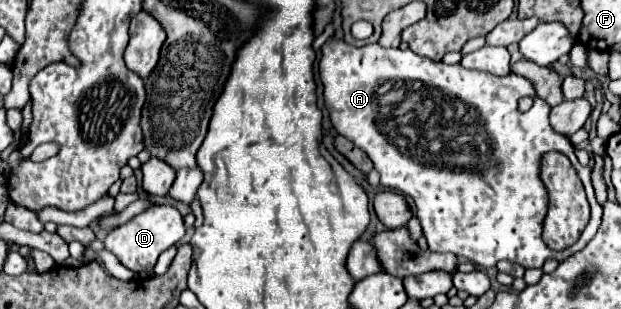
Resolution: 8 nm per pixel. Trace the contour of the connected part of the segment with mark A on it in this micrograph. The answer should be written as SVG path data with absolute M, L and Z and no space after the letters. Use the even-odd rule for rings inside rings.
M330 38L324 46L322 46L322 60L320 60L320 80L322 80L322 74L324 74L324 104L330 112L330 120L336 128L338 134L346 136L348 140L352 140L358 148L362 148L370 160L374 162L374 168L378 170L380 174L380 184L388 190L394 190L394 192L400 192L404 196L410 196L416 204L416 216L420 220L420 226L422 226L422 232L424 232L424 238L428 240L428 248L432 252L452 252L460 258L466 258L470 260L474 266L484 266L484 268L490 268L490 266L496 266L500 260L508 260L508 262L514 262L514 264L520 264L522 268L542 268L542 264L548 260L548 258L556 258L556 260L566 260L568 256L572 256L574 252L582 250L590 238L596 234L598 226L600 226L600 218L602 218L602 206L596 202L594 198L594 188L592 188L592 180L590 180L590 174L592 170L588 166L582 166L574 154L574 146L570 140L566 140L564 136L556 134L552 128L550 128L550 122L548 122L548 114L550 114L550 106L548 104L542 104L542 100L538 100L536 92L534 92L534 86L530 84L530 80L518 76L518 74L508 74L508 76L494 76L494 74L486 74L486 72L480 72L480 70L466 70L462 68L460 64L454 64L454 66L448 66L444 62L434 62L430 58L422 58L418 54L414 54L412 50L390 50L390 48L382 48L380 44L366 44L366 46L350 46L346 44L344 40L334 40ZM522 96L530 96L534 98L534 104L530 110L522 112L518 110L518 100ZM548 150L558 150L562 154L566 154L570 158L570 162L574 164L584 188L586 188L586 196L588 196L588 202L590 202L590 208L592 208L592 216L590 216L590 222L588 226L584 228L582 236L578 238L578 242L566 250L560 250L560 252L554 252L550 250L544 242L542 242L542 222L544 222L544 216L548 212L548 196L546 196L546 190L542 188L542 180L538 178L538 172L540 172L540 158L544 152Z

